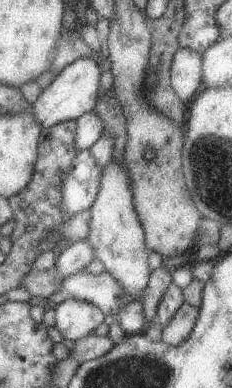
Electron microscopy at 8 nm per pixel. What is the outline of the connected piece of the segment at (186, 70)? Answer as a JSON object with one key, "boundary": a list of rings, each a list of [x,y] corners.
{"boundary":[[[180,47],[175,51],[169,67],[169,80],[180,101],[187,104],[202,85],[201,67],[201,55],[196,51]]]}

